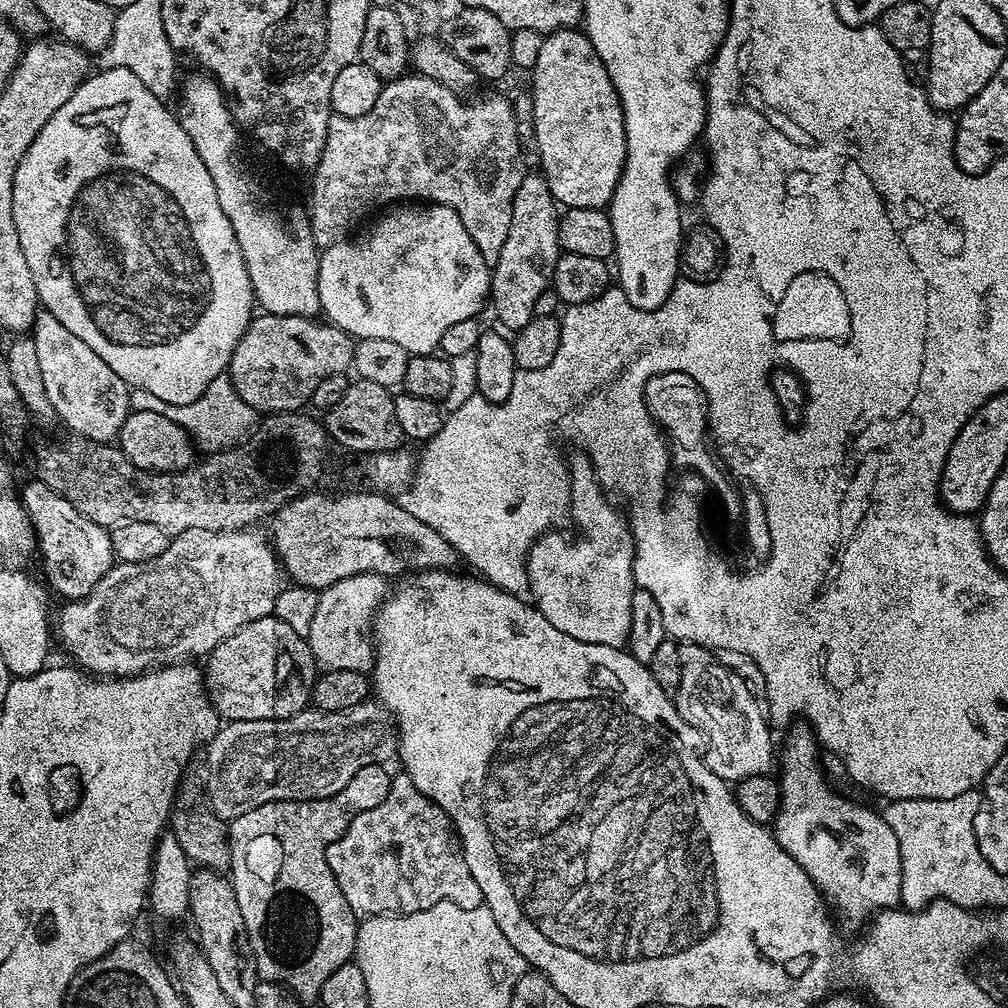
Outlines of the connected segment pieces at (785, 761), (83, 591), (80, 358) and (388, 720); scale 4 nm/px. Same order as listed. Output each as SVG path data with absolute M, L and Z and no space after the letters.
M792 726L787 729L788 737L784 740L784 749L778 752L778 785L780 788L780 808L776 811L774 821L774 835L777 843L782 846L782 850L786 850L786 854L790 854L790 858L794 858L794 862L798 862L798 866L802 866L802 870L806 870L806 874L816 884L816 889L820 891L821 896L834 909L835 915L841 916L844 920L864 920L867 921L873 915L874 910L883 910L889 906L895 905L900 899L900 887L902 886L902 862L900 861L900 851L898 850L898 838L894 838L894 830L890 826L886 826L883 815L879 811L876 812L872 808L867 808L864 804L859 804L856 800L847 800L844 796L839 796L830 785L824 781L824 772L820 769L821 749L818 747L818 741L812 734L811 728L801 726L796 728Z
M36 478L33 484L22 488L24 509L36 531L38 561L44 567L44 576L48 579L47 587L64 596L65 601L80 600L112 569L116 555L112 549L112 533L107 528L90 522L62 494L50 490L44 481Z
M39 311L36 314L36 321L32 323L30 329L32 341L36 343L36 353L38 354L38 366L42 369L42 382L46 385L46 394L50 397L50 402L54 402L54 410L57 417L68 427L69 433L84 436L87 440L102 440L112 442L119 437L122 426L126 422L130 411L130 389L82 338L74 338L54 314L46 311Z
M369 698L363 700L358 706L350 706L350 710L338 710L337 712L305 710L294 714L290 718L282 718L281 720L234 720L225 723L221 727L220 731L216 733L216 737L208 742L206 751L208 751L208 772L206 771L208 805L226 822L230 822L266 802L274 802L275 800L321 800L338 794L346 786L346 782L350 782L350 778L354 778L354 774L358 774L358 770L362 770L362 766L370 766L371 764L387 765L389 763L388 759L391 756L393 759L397 755L398 733L394 717L384 709L383 704Z

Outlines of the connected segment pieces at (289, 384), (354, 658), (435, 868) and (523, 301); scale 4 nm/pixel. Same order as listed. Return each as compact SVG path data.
M255 315L248 328L234 348L231 362L228 364L228 375L235 392L248 406L260 414L299 411L311 401L315 387L323 378L332 374L347 373L352 366L355 341L348 333L328 322L294 315Z
M373 572L354 574L320 592L318 610L306 637L317 665L324 670L358 670L371 673L376 659L374 621L380 605L389 599L389 581Z
M403 774L393 775L390 794L386 794L386 802L378 802L378 806L374 806L374 810L362 810L362 814L354 817L346 831L326 850L326 862L338 882L338 890L342 890L342 898L346 898L346 902L350 902L350 910L360 918L386 916L389 914L409 916L415 912L426 910L431 904L439 904L441 902L451 902L457 904L459 908L474 910L481 907L484 902L482 890L478 890L478 882L474 882L474 878L466 866L464 849L460 846L460 838L456 834L456 829L452 827L451 818L435 802L430 798L426 798L426 794L422 794L422 790L418 790L418 786L414 786L414 782L409 776Z
M529 171L521 175L520 185L514 194L512 221L506 234L506 243L502 246L502 254L498 254L498 262L491 269L490 308L492 304L492 312L501 329L515 334L532 320L534 302L550 287L556 260L561 255L558 205L552 197L546 177L539 171Z

